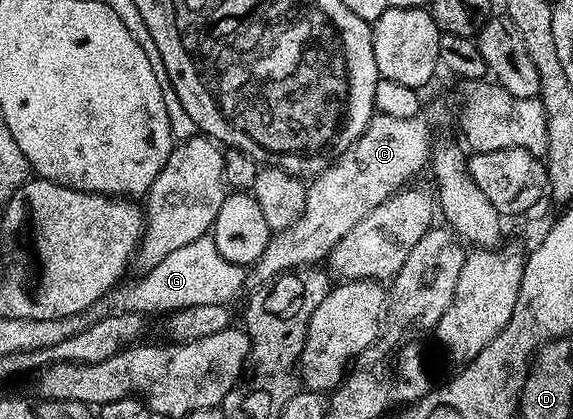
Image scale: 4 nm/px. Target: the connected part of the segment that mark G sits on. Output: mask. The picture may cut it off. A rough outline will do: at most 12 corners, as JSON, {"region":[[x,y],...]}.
{"region":[[213,237],[168,252],[105,299],[110,314],[226,306],[247,271]]}

